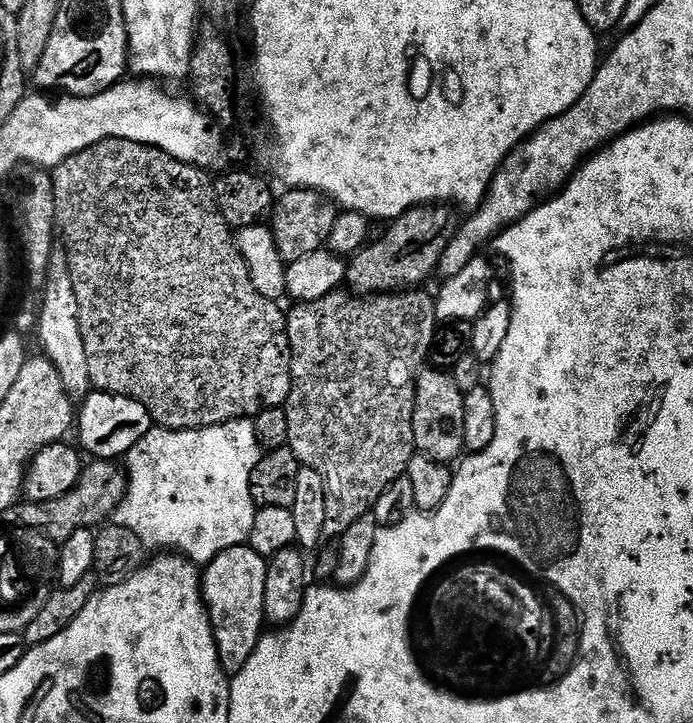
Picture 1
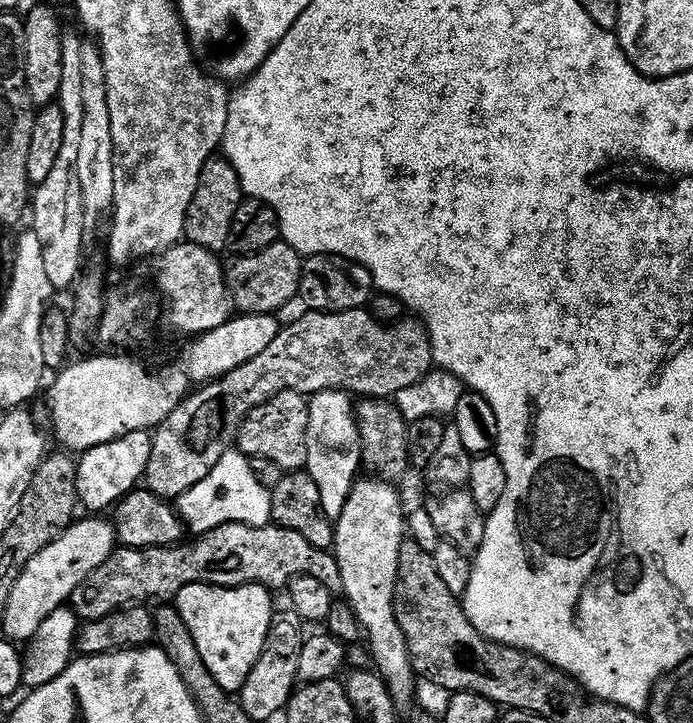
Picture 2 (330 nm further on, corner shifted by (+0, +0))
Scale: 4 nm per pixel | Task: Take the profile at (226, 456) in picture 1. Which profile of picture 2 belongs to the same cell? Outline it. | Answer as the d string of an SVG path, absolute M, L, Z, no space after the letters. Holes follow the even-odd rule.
M229 450L222 454L218 466L214 466L214 470L210 470L210 474L202 478L198 486L179 497L178 515L196 536L226 524L266 528L272 524L272 494L260 485L258 478L254 478L251 459L239 450Z

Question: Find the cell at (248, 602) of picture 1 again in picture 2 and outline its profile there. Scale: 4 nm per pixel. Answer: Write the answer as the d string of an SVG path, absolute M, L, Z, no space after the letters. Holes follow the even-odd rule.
M191 584L183 588L174 598L174 607L180 613L186 630L190 630L190 638L194 638L194 646L198 646L198 654L202 662L206 662L206 670L230 694L239 693L246 682L250 670L258 662L268 637L268 631L274 619L272 612L273 593L262 584L244 584L240 588L219 588L213 584Z

